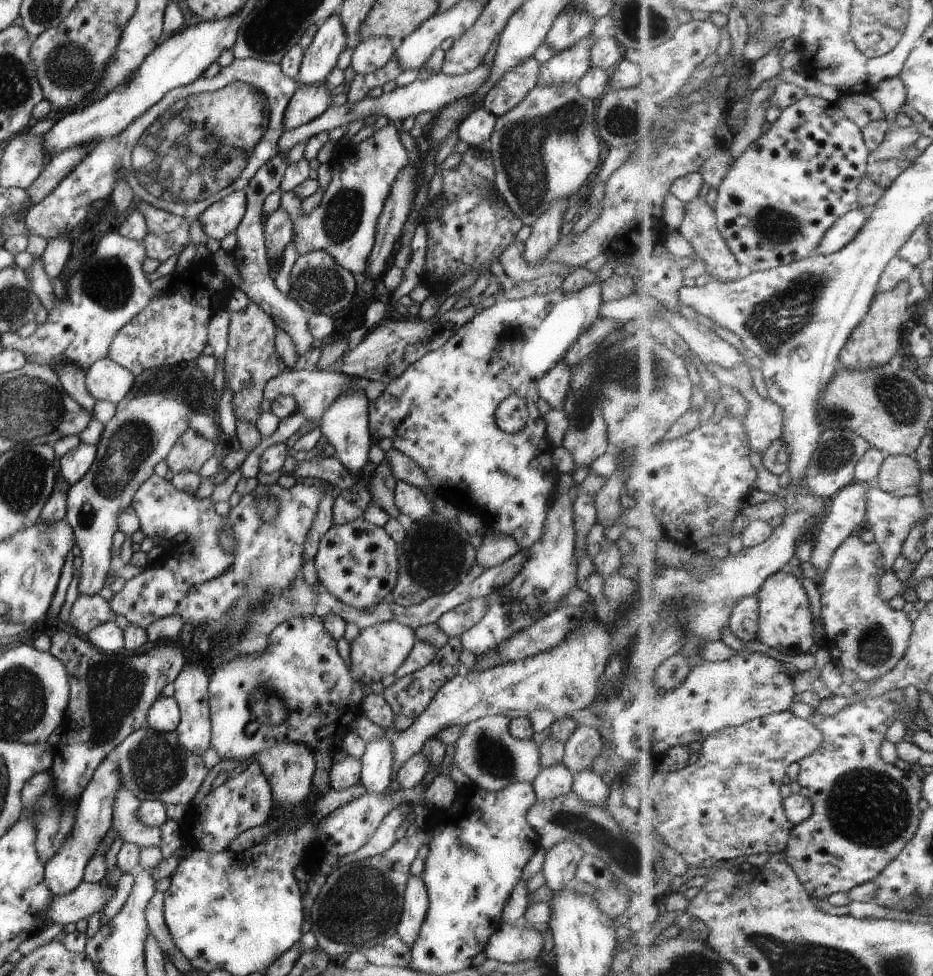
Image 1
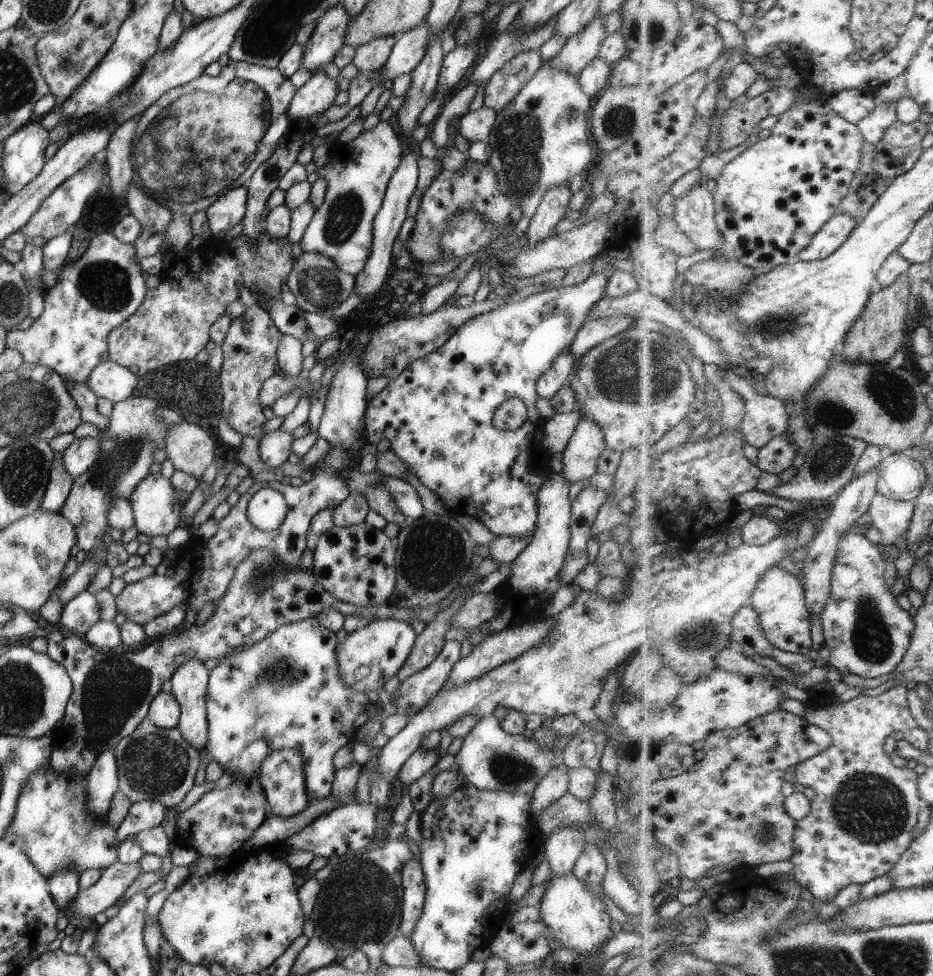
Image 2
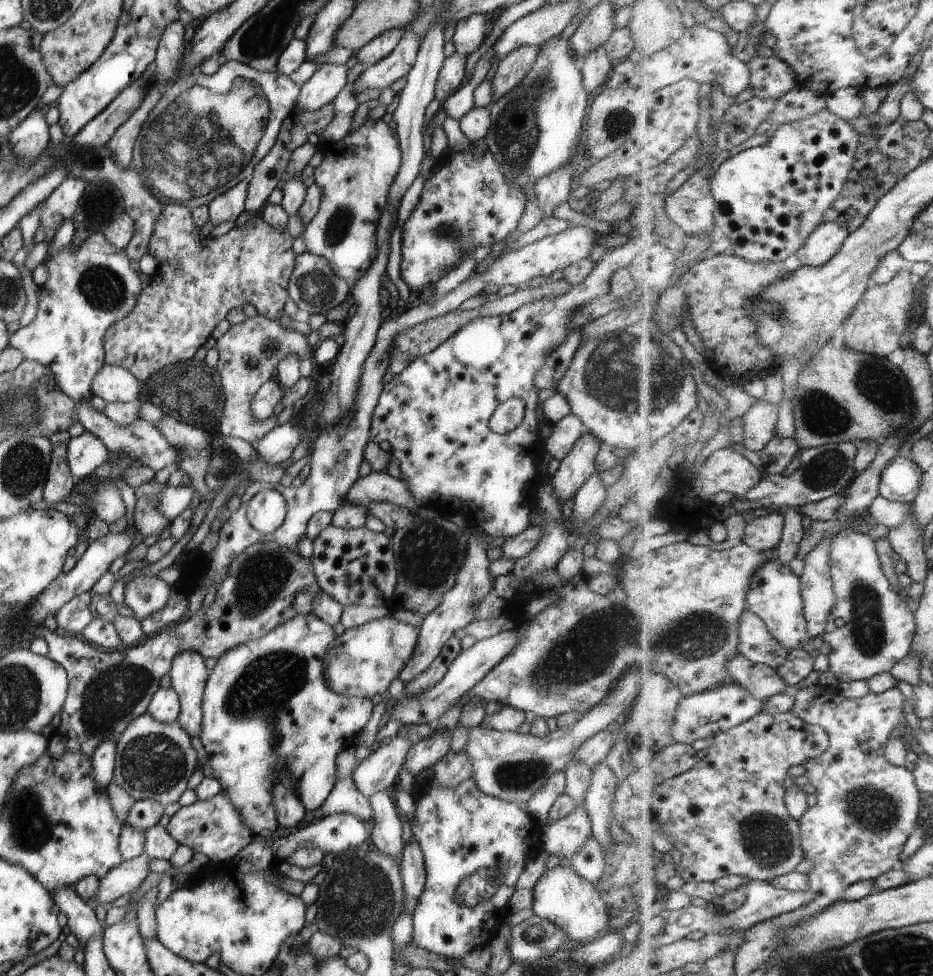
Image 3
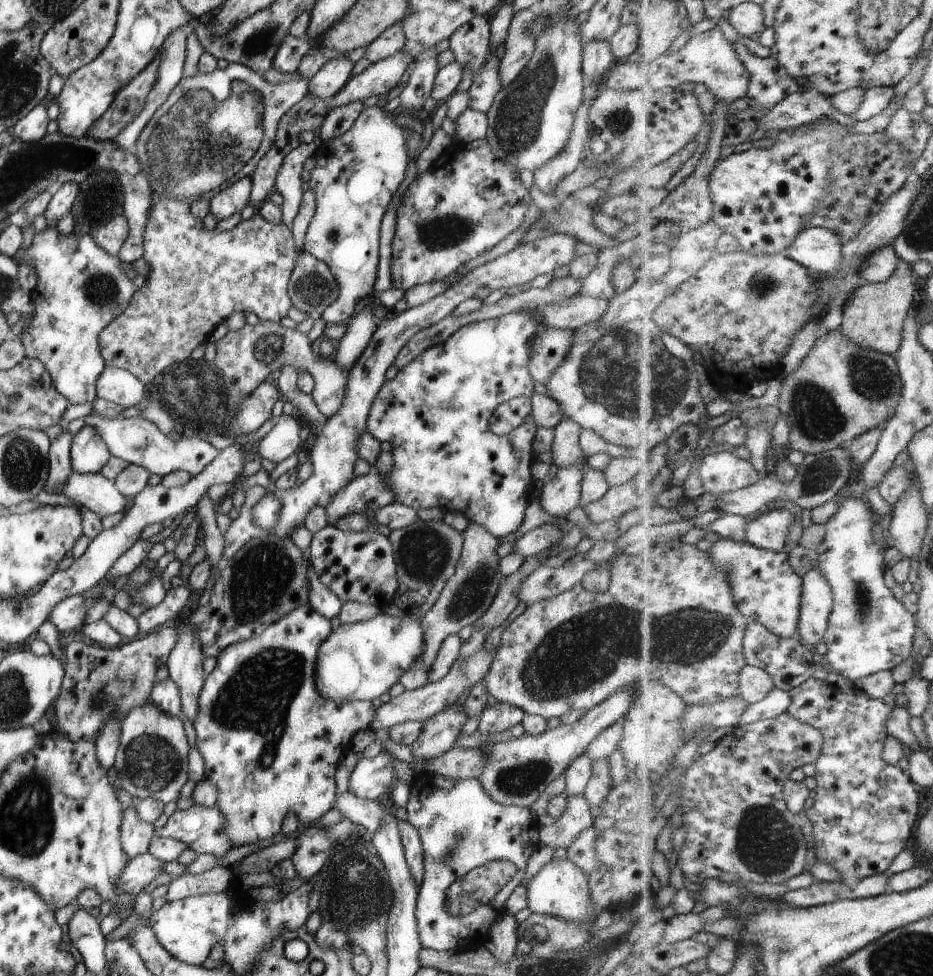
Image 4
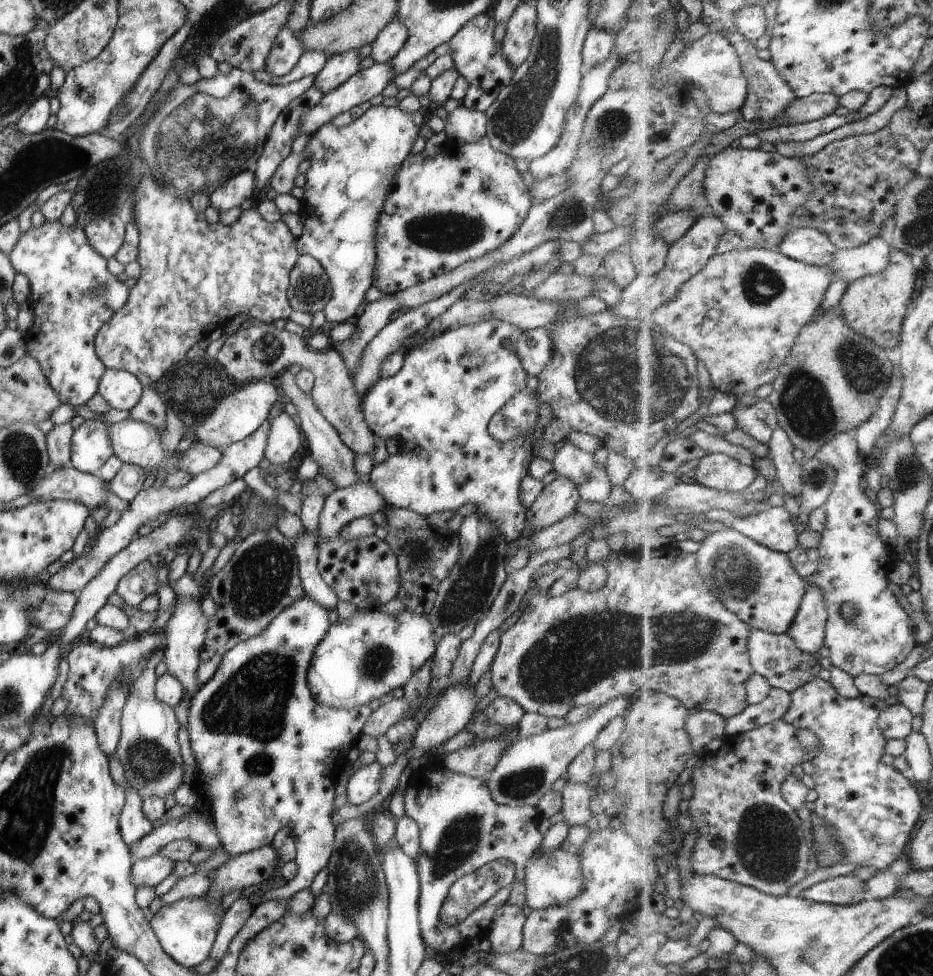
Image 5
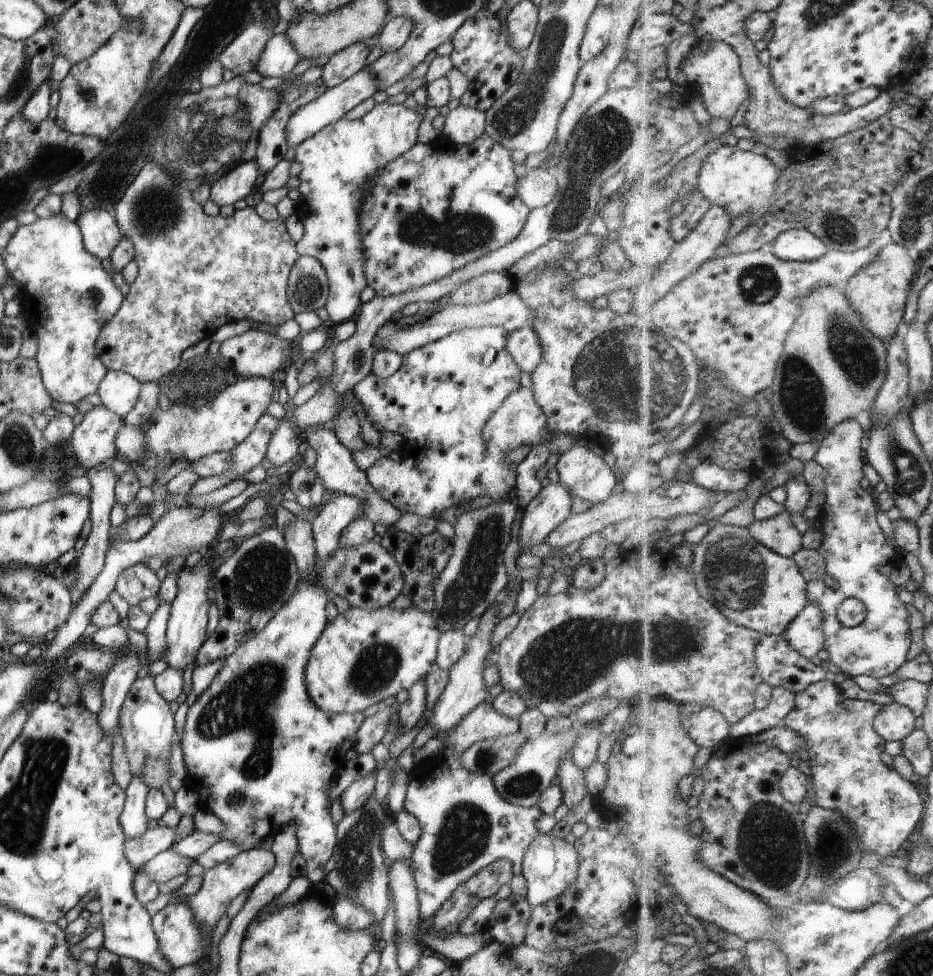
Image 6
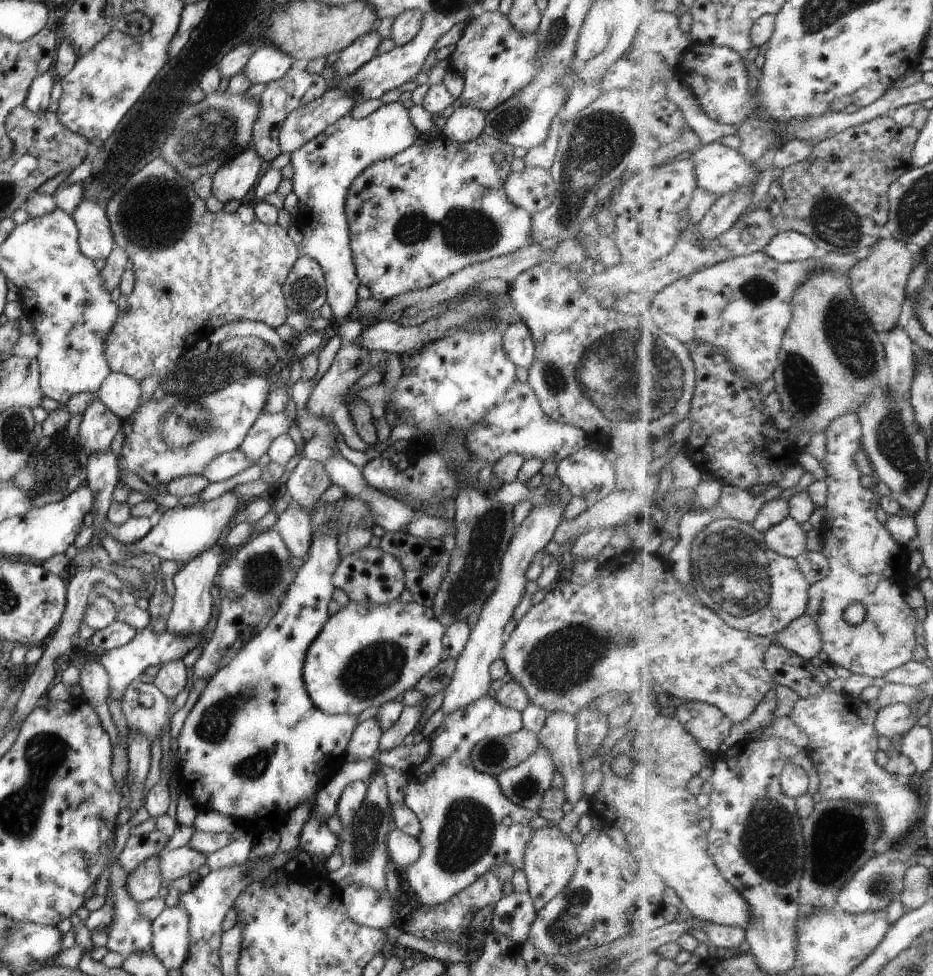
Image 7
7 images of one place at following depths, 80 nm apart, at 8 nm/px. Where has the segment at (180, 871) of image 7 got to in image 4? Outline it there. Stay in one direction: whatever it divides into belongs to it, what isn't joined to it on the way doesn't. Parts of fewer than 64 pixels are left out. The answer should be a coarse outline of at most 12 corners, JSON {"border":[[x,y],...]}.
{"border":[[148,852],[127,861],[116,889],[135,897],[162,872]]}

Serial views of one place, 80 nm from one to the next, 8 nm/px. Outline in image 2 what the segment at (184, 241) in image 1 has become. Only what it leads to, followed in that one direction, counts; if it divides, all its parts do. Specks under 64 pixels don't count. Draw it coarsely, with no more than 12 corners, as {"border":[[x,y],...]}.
{"border":[[136,181],[124,200],[140,226],[134,257],[163,256],[164,226],[172,212],[143,194]]}

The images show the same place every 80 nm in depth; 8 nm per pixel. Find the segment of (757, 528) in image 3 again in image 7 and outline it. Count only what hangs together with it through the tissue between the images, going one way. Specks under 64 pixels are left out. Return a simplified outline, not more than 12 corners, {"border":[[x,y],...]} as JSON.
{"border":[[791,516],[763,534],[771,550],[796,559],[808,533]]}

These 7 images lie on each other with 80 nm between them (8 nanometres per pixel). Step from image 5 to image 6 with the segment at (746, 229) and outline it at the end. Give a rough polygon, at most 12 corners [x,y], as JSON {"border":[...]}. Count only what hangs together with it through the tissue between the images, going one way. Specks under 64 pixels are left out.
{"border":[[733,143],[702,164],[697,188],[750,224],[772,209],[782,171]]}

